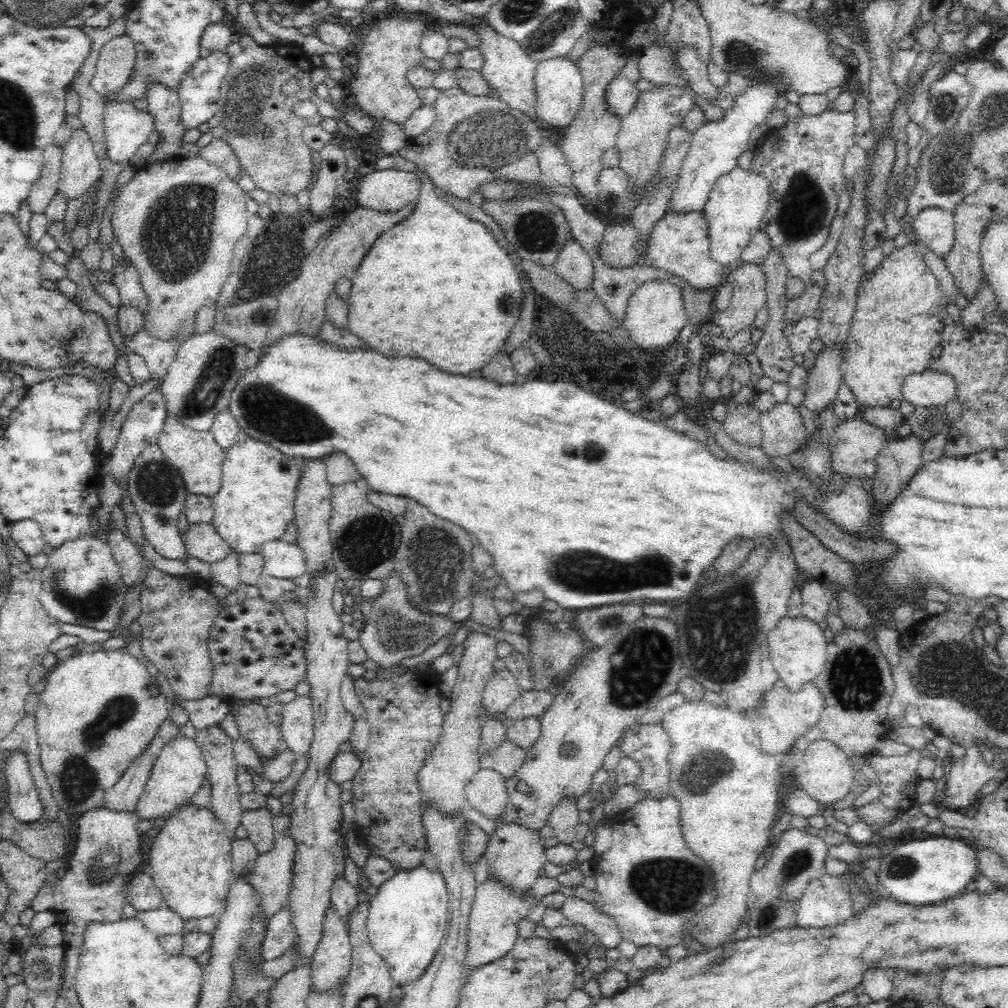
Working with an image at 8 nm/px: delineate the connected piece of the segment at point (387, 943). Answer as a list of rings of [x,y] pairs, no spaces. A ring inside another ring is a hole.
[[[426,865],[404,867],[403,869],[395,869],[394,874],[382,882],[376,895],[368,903],[368,936],[376,953],[388,963],[394,986],[398,984],[404,986],[415,981],[434,958],[445,934],[449,902],[447,890],[446,879],[437,867],[426,867]]]

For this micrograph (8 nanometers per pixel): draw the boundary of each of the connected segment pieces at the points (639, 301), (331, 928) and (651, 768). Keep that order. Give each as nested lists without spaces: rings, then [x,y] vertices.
[[[669,281],[644,282],[629,297],[623,323],[630,333],[630,339],[641,349],[672,346],[680,336],[681,330],[688,325],[682,289],[675,284],[670,284]]]
[[[331,902],[326,907],[319,935],[309,962],[311,986],[318,991],[344,986],[351,965],[351,944],[344,919]]]
[[[649,723],[645,725],[635,725],[630,730],[624,732],[618,747],[623,756],[630,756],[641,766],[641,777],[634,783],[636,787],[646,791],[646,797],[663,797],[670,793],[669,789],[669,746],[670,737],[661,724]]]

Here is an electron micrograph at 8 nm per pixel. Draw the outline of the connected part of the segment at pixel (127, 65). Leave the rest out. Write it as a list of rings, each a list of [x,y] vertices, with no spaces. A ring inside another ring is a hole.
[[[127,33],[111,38],[100,50],[91,86],[105,107],[119,104],[119,97],[135,72],[135,43]]]

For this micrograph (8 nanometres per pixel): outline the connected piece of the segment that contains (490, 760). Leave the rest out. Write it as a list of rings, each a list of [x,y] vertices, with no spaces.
[[[506,739],[489,757],[480,760],[480,768],[487,768],[499,772],[505,780],[516,776],[525,760],[525,750],[516,748]]]

